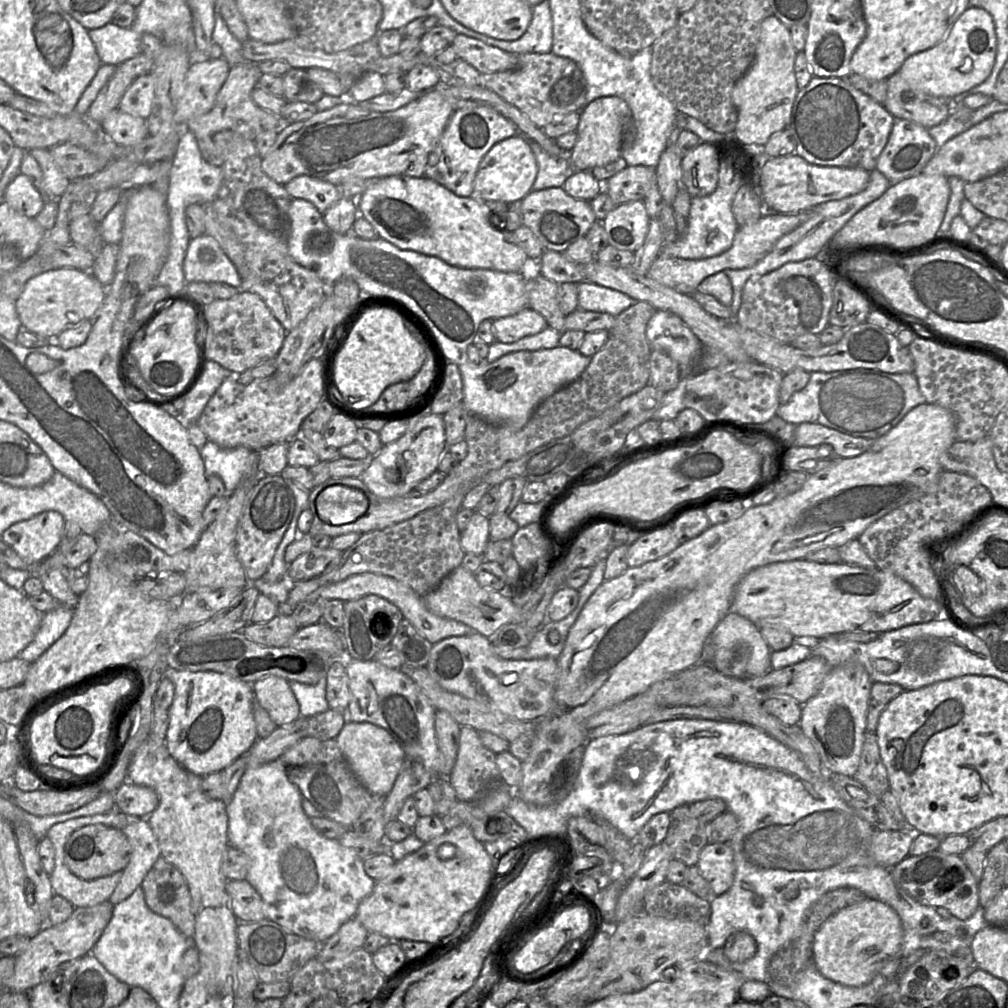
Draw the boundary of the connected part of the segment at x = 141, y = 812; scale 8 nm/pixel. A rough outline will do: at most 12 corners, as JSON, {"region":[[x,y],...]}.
{"region":[[122,784],[114,792],[115,809],[147,818],[158,807],[150,787]]}

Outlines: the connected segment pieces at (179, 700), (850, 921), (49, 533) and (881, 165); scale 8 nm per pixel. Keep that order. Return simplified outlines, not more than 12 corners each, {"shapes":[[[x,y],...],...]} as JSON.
{"shapes":[[[168,668],[166,745],[198,776],[259,739],[252,684]],[[875,899],[830,916],[812,962],[847,986],[872,981],[903,939]],[[44,511],[6,529],[1,540],[27,564],[50,556],[65,518]],[[896,120],[876,169],[921,174],[937,151],[928,129]]]}

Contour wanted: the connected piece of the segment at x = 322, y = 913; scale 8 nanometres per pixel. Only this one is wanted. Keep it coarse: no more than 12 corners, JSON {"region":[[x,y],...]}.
{"region":[[281,758],[247,767],[228,841],[266,919],[323,944],[375,881],[316,831]]}

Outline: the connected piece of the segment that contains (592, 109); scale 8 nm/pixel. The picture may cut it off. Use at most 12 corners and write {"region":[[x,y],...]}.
{"region":[[617,96],[581,110],[573,171],[591,171],[621,157],[632,122]]}

